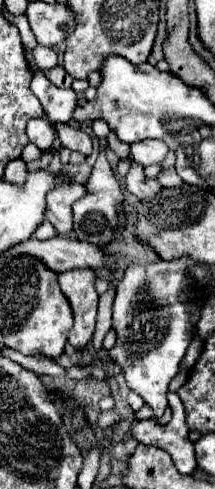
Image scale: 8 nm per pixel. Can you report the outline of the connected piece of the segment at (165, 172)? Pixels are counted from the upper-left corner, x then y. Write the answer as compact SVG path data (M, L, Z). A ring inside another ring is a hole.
M169 166L169 168L161 168L157 180L159 180L161 186L167 186L167 188L175 188L175 186L181 186L181 184L183 184L183 180L179 178L179 174L175 172L173 166Z

